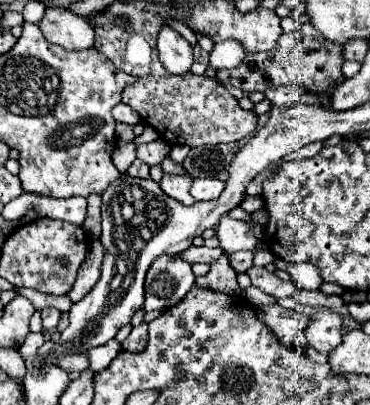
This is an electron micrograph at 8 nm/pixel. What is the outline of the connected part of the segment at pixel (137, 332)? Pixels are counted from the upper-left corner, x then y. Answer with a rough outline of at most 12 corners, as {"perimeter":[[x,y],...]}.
{"perimeter":[[147,324],[131,330],[123,342],[125,352],[141,352],[147,346]]}

